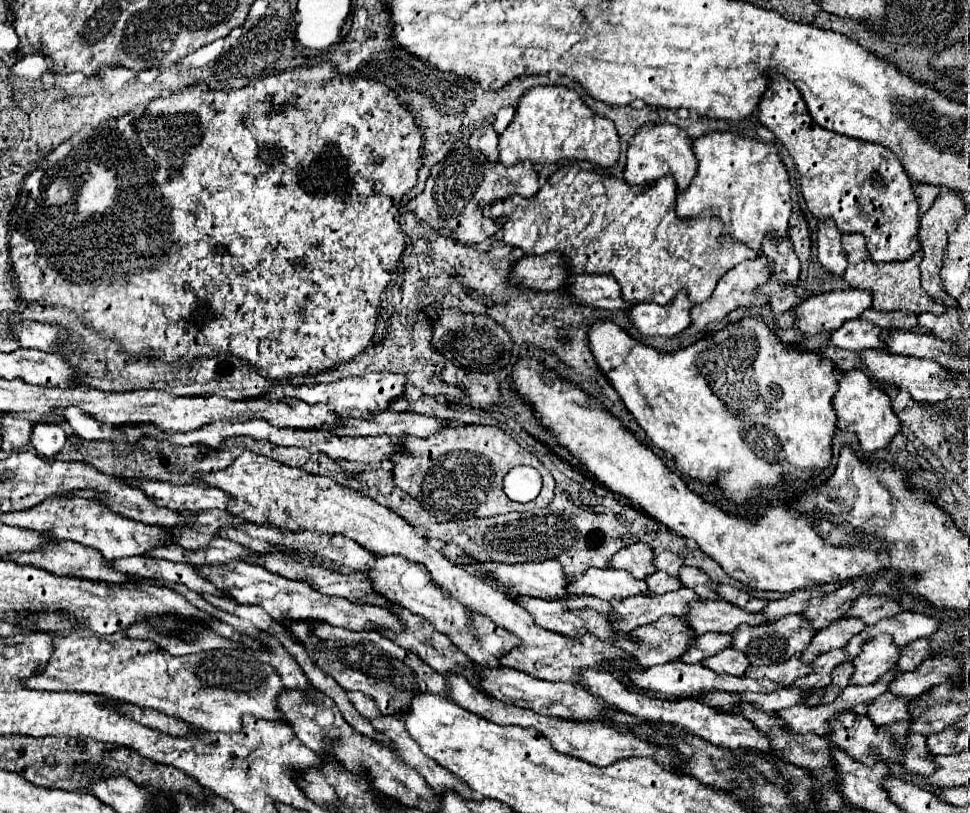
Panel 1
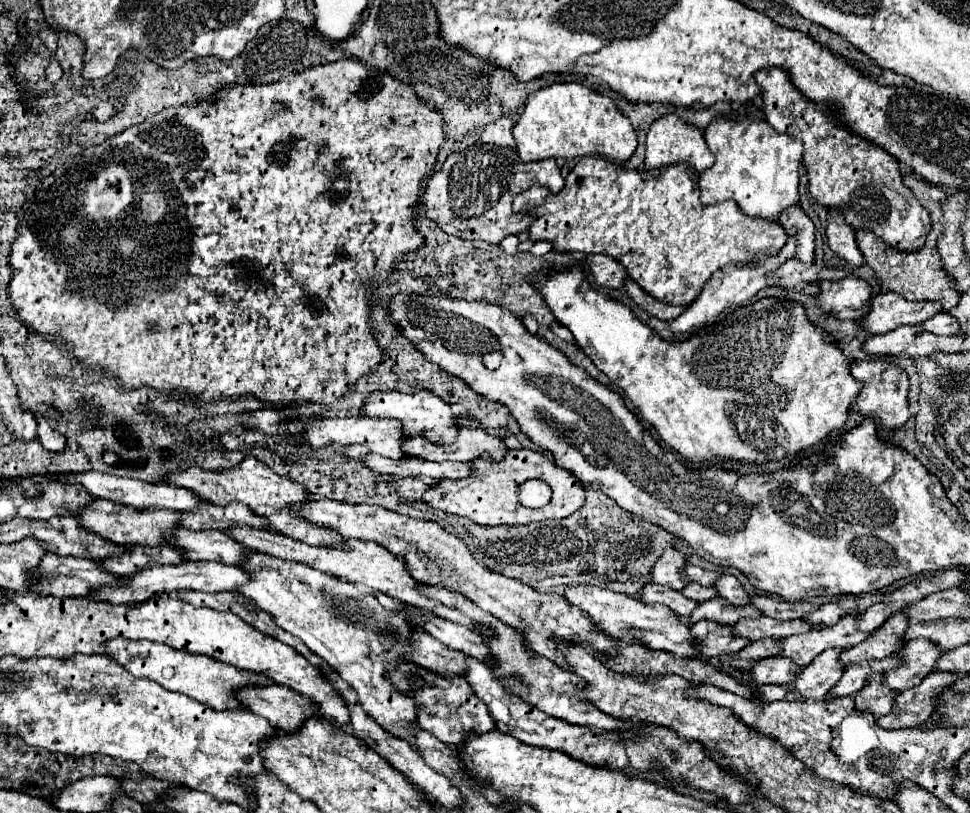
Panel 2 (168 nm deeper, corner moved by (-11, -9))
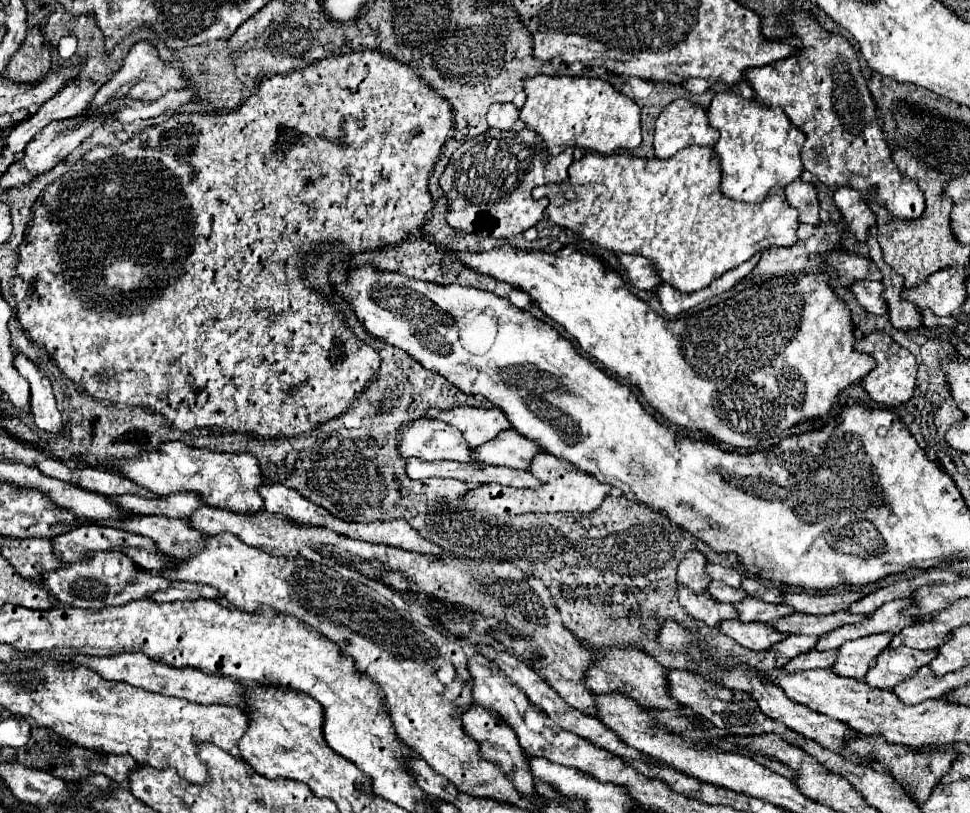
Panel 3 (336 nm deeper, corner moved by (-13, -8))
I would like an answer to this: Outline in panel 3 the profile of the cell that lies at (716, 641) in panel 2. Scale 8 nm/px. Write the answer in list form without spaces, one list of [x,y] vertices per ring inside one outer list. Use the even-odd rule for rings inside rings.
[[[738,619],[732,621],[722,621],[716,627],[720,633],[732,637],[736,643],[740,643],[746,649],[756,649],[756,651],[764,651],[770,649],[774,643],[782,641],[786,635],[774,631],[772,625],[762,625],[762,623],[744,623]]]

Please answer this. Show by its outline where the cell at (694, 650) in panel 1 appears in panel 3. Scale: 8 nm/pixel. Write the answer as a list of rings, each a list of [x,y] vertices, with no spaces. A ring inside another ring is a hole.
[[[788,635],[786,639],[782,639],[780,643],[776,643],[772,647],[772,651],[780,653],[780,655],[786,655],[788,659],[792,659],[794,655],[800,655],[800,653],[806,653],[814,647],[814,643],[818,641],[818,637],[802,637],[802,635]]]

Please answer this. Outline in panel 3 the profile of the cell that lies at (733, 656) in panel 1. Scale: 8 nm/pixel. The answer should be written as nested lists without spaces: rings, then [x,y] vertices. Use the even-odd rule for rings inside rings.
[[[808,651],[802,655],[796,655],[794,659],[790,659],[786,665],[782,665],[780,669],[786,673],[796,673],[802,669],[820,669],[820,667],[830,667],[830,663],[834,663],[834,655],[836,651]]]

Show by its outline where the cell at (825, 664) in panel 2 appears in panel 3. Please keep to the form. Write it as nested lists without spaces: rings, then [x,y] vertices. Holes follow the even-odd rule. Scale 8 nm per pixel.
[[[876,633],[854,641],[846,641],[838,649],[838,657],[830,667],[830,671],[842,677],[864,679],[868,667],[874,665],[876,655],[886,649],[886,643],[890,643],[890,639],[892,639],[892,633]]]

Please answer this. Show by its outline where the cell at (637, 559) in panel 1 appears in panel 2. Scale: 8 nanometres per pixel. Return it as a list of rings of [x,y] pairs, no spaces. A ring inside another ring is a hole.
[[[668,548],[654,566],[652,582],[660,586],[670,586],[674,590],[682,590],[684,586],[690,584],[688,576],[684,576],[684,566],[686,566],[684,554],[678,552],[676,548]]]

